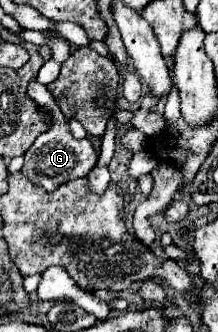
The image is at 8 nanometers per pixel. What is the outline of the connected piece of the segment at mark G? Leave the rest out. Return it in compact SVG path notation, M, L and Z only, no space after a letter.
M30 81L28 93L30 93L32 101L36 101L40 107L50 109L54 113L56 121L54 121L54 125L46 133L38 135L34 145L26 151L26 161L24 161L22 173L26 173L26 177L30 177L30 181L34 181L34 185L38 185L38 187L42 187L46 191L54 191L54 189L58 189L58 185L62 185L66 181L74 181L74 179L86 177L88 171L94 169L96 159L98 159L98 153L94 151L92 143L88 139L80 139L78 141L78 139L74 139L70 135L68 125L66 125L66 117L62 115L62 111L54 103L54 97L46 89L46 85L42 85L38 81Z

